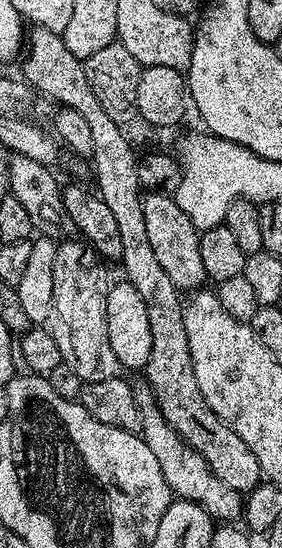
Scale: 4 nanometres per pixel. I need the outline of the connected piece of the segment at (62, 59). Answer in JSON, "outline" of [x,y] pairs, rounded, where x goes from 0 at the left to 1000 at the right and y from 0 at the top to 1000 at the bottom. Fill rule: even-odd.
{"outline":[[[117,51],[110,58],[96,62],[92,88],[78,97],[82,146],[142,173],[156,173],[167,162],[199,162],[213,175],[209,190],[287,206],[319,232],[319,255],[333,259],[319,288],[326,316],[340,321],[333,345],[355,354],[362,370],[390,378],[404,401],[418,405],[433,434],[422,482],[440,484],[436,504],[475,524],[475,531],[504,538],[504,553],[518,553],[518,577],[532,582],[532,655],[518,668],[518,701],[546,721],[553,743],[589,772],[631,786],[638,799],[688,816],[716,838],[730,838],[745,859],[759,859],[759,867],[773,867],[801,889],[876,903],[929,878],[915,838],[901,838],[901,823],[887,823],[848,794],[730,737],[702,706],[688,662],[674,655],[674,619],[660,619],[642,529],[617,524],[603,502],[589,502],[589,493],[560,482],[532,453],[532,436],[518,431],[518,398],[504,392],[511,361],[489,327],[489,279],[468,274],[450,246],[426,237],[436,235],[429,223],[390,217],[390,210],[362,203],[362,188],[348,188],[348,173],[333,173],[319,159],[319,144],[305,144],[294,111],[248,100],[223,66],[160,53]]]}

